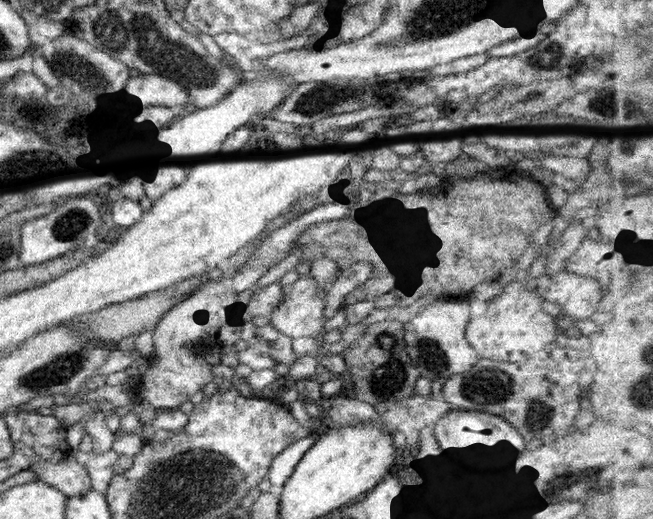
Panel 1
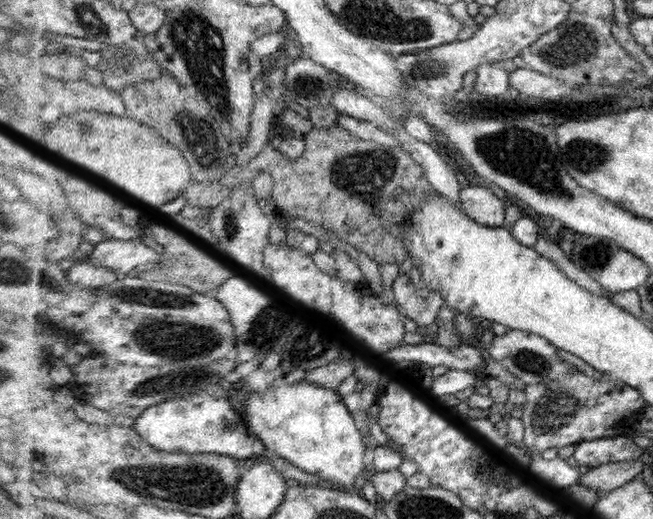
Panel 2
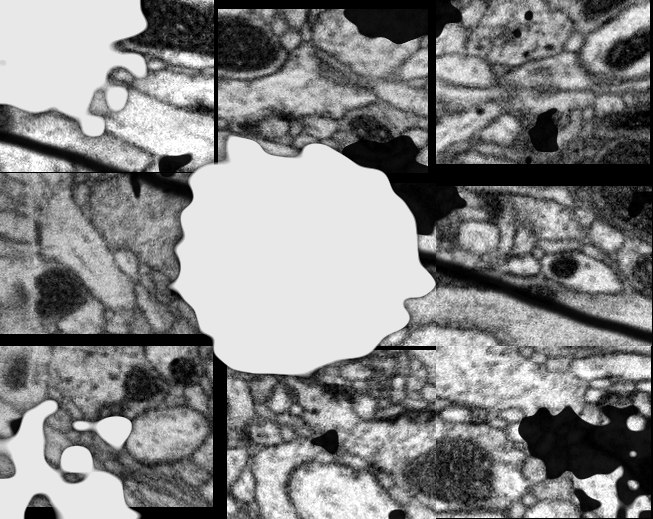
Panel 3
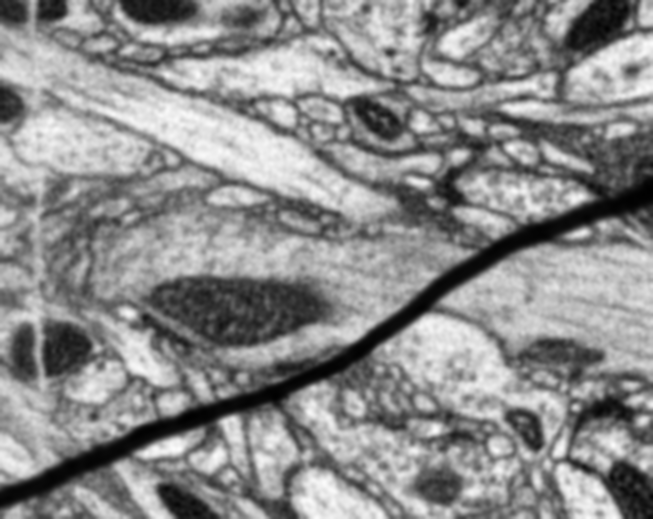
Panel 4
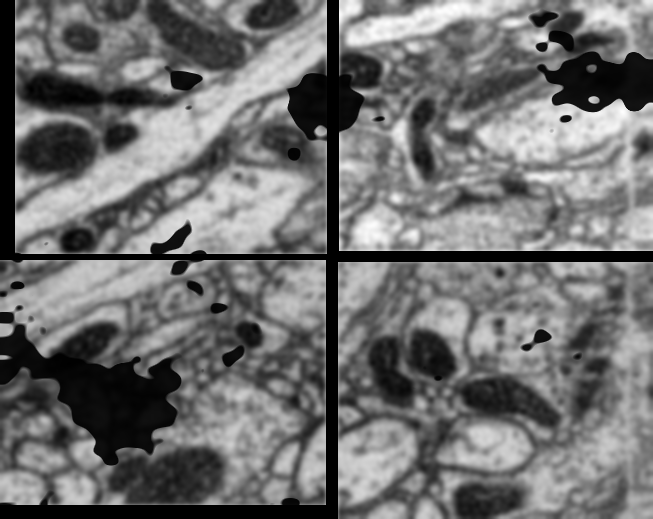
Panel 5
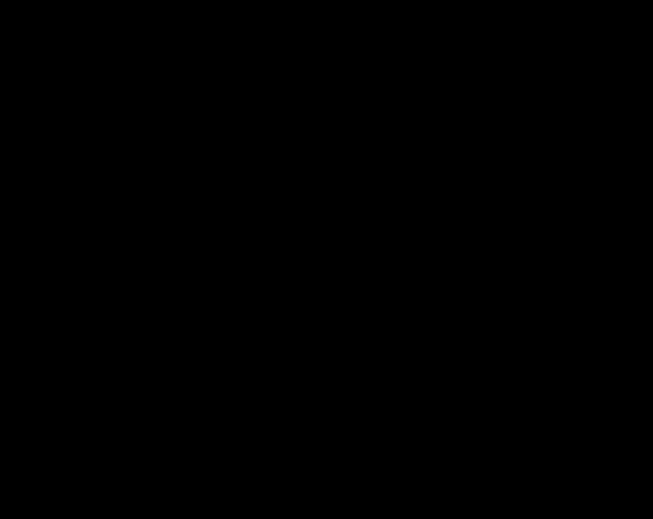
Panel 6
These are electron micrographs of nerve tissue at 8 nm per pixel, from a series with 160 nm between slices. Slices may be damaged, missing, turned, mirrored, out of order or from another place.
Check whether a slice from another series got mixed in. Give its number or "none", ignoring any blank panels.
none

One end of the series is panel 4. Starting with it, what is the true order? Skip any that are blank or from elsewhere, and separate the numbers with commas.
4, 3, 1, 5, 2

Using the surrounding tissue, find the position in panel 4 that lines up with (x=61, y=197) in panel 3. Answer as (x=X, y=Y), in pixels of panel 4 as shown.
(x=68, y=238)

